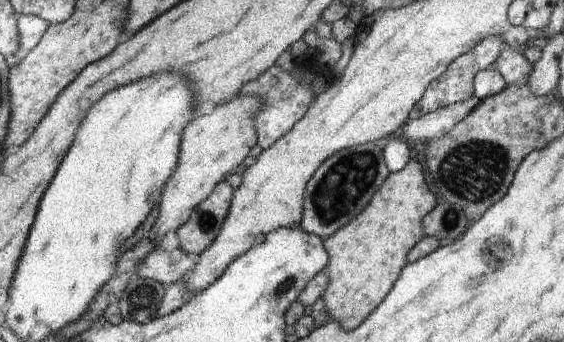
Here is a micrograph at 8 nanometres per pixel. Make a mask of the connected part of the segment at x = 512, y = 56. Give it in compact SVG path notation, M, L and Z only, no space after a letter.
M505 42L493 67L500 73L506 86L527 86L533 69L523 54Z

